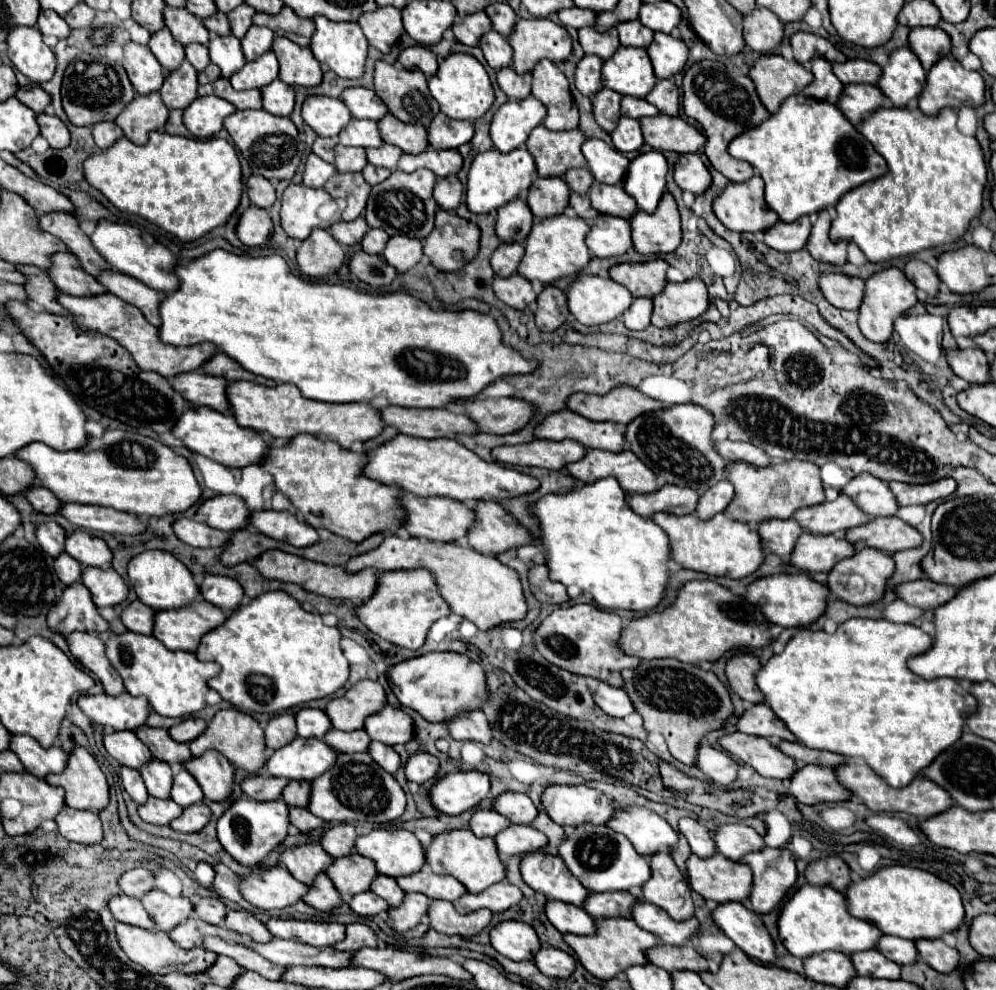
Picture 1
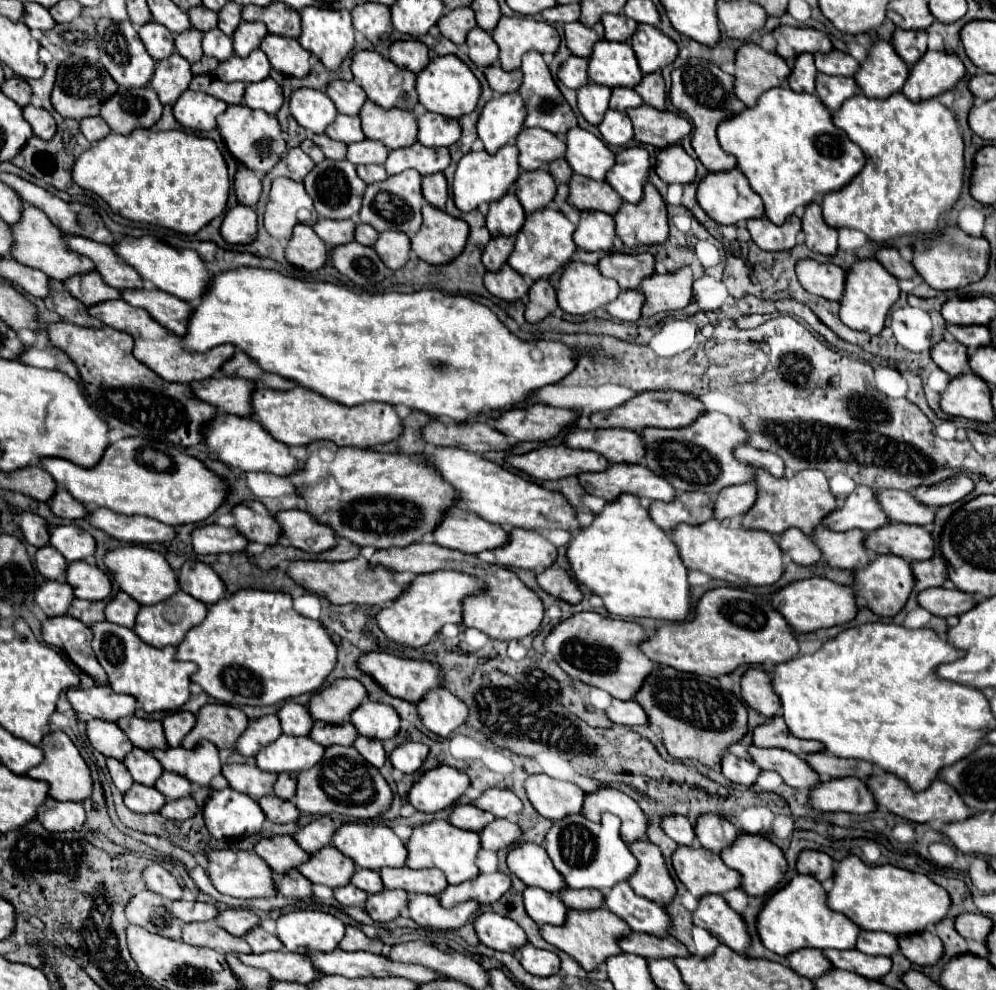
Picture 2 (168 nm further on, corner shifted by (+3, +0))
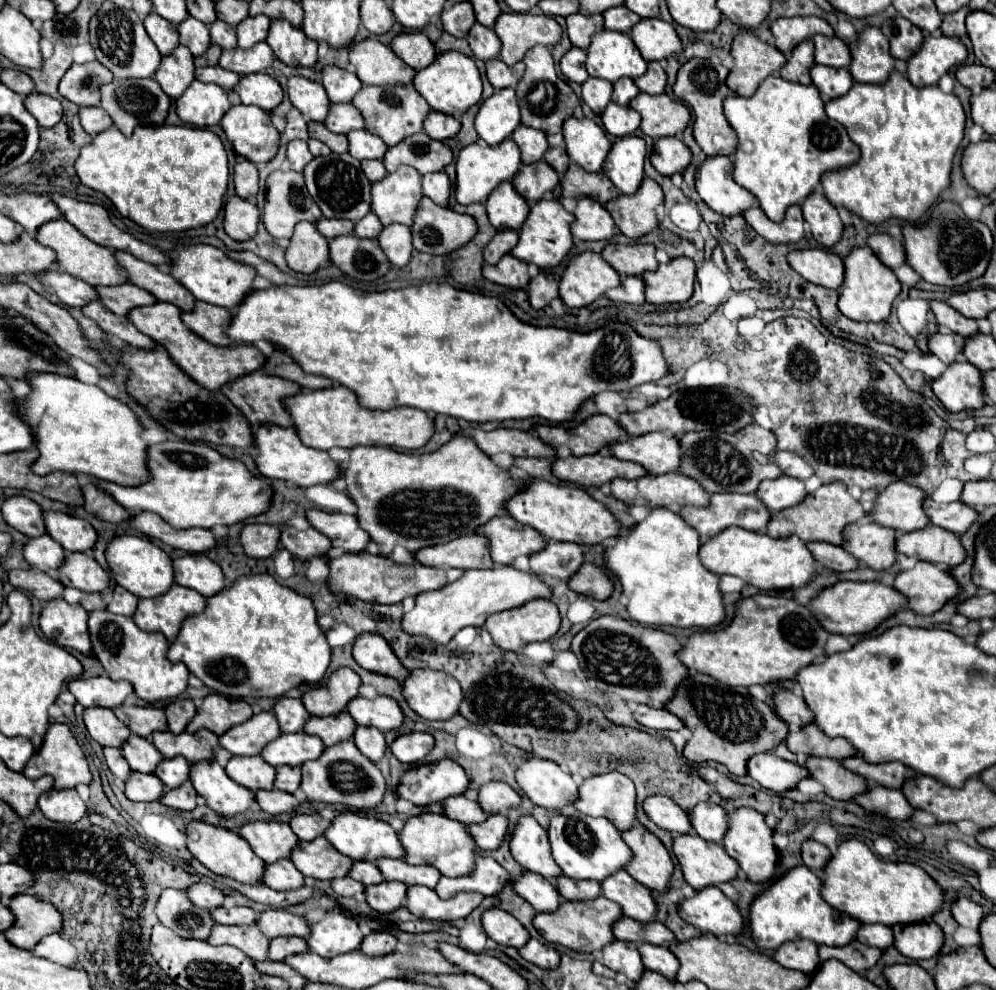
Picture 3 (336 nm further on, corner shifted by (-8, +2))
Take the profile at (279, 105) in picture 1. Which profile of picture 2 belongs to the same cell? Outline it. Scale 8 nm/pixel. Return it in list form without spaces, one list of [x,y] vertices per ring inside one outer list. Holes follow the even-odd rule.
[[[272,78],[254,82],[254,84],[246,84],[244,104],[248,108],[258,108],[274,116],[282,106],[282,88]]]

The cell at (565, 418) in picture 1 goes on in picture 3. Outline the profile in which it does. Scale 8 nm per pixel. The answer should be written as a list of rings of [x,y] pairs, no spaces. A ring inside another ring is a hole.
[[[649,432],[645,436],[627,438],[623,442],[609,444],[609,452],[615,458],[641,464],[649,474],[679,470],[681,450],[677,438],[669,432]]]

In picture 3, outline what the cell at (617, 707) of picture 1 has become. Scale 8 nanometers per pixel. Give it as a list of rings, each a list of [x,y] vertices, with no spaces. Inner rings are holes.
[[[637,706],[637,710],[633,712],[633,718],[653,730],[679,730],[683,728],[681,720],[677,720],[677,716],[673,716],[671,712],[663,710],[663,708],[651,708],[651,706]]]

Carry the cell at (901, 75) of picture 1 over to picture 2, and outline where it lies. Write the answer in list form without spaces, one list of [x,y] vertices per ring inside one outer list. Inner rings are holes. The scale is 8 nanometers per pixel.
[[[876,40],[858,74],[854,74],[862,94],[870,98],[888,98],[892,92],[902,90],[906,78],[908,66],[902,64],[902,58],[898,58],[888,40]]]

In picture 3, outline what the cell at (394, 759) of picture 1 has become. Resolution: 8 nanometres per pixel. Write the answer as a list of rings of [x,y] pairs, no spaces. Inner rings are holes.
[[[359,726],[355,736],[353,736],[353,742],[357,744],[357,748],[369,756],[373,762],[379,762],[383,756],[385,756],[385,750],[387,750],[387,742],[385,742],[385,736],[383,732],[379,732],[377,728],[365,728],[365,726]]]

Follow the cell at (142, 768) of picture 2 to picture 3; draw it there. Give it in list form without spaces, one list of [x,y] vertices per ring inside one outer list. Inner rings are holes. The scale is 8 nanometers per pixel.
[[[133,734],[129,736],[129,740],[121,748],[121,752],[127,758],[131,770],[143,772],[143,774],[153,774],[157,770],[159,762],[163,760],[161,752],[149,740],[141,740],[139,736],[133,736]]]

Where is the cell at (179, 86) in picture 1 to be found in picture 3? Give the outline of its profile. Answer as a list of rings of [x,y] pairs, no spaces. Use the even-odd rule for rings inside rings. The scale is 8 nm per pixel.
[[[177,46],[173,54],[165,56],[159,70],[155,72],[155,80],[169,98],[177,100],[195,80],[193,54],[189,52],[189,48]]]

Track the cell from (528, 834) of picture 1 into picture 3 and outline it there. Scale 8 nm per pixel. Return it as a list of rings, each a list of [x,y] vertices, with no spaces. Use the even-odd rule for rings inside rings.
[[[493,814],[485,822],[469,826],[469,832],[481,850],[497,850],[509,832],[509,820],[507,816]]]

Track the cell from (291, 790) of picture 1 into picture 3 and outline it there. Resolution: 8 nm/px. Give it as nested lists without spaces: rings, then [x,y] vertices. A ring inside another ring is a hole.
[[[279,766],[277,768],[277,778],[275,778],[275,788],[293,794],[301,784],[301,768],[299,766]]]

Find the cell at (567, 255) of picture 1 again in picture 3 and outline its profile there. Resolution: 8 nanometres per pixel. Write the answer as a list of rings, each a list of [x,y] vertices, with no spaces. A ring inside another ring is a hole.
[[[543,198],[539,202],[535,202],[529,212],[529,218],[525,220],[523,228],[519,230],[517,248],[513,248],[511,254],[527,264],[539,266],[541,270],[559,266],[573,246],[573,234],[571,234],[573,220],[575,220],[575,216],[571,212],[567,212],[555,198]]]

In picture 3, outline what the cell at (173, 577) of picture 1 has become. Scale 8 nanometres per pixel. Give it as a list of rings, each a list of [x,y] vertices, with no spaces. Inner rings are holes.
[[[119,536],[109,542],[105,556],[107,556],[107,564],[109,564],[117,584],[127,588],[131,594],[135,594],[139,598],[157,598],[161,594],[165,594],[175,582],[171,558],[159,546],[155,546],[151,540],[145,540],[139,536]]]

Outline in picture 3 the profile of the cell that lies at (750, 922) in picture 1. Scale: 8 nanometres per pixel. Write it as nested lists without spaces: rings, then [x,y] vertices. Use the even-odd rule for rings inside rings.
[[[717,886],[703,888],[695,898],[683,900],[679,914],[701,932],[709,932],[717,938],[725,938],[727,934],[739,936],[743,932],[743,916],[739,908]]]

